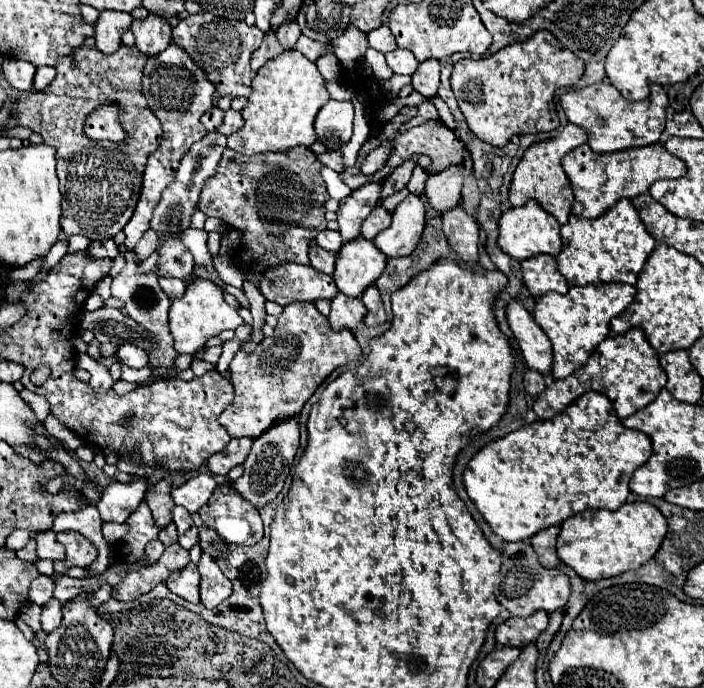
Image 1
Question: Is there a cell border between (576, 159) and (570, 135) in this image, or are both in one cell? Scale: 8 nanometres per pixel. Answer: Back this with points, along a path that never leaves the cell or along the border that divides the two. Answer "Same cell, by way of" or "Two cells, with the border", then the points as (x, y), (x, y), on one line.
Two cells, with the border (572, 213), (574, 194), (567, 174), (563, 170), (562, 159), (571, 150), (577, 148), (577, 146), (587, 143)

